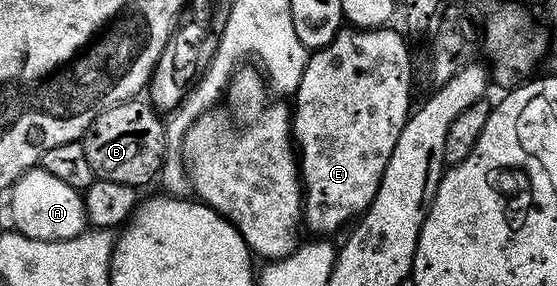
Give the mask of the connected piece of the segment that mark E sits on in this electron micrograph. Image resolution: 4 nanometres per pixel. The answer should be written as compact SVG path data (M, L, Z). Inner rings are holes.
M355 27L341 28L335 39L326 47L315 50L309 56L306 63L306 71L302 71L302 83L298 83L294 94L296 106L291 106L292 115L292 140L298 150L300 163L300 179L304 195L304 219L303 224L313 229L316 235L332 235L335 229L340 229L344 224L355 222L367 209L378 195L378 183L382 183L382 175L386 171L386 163L390 163L390 154L394 151L394 143L398 143L398 135L402 135L402 127L408 122L408 114L413 108L412 101L412 53L408 50L409 38L403 32L392 29L393 27L381 27L378 29L357 29Z

